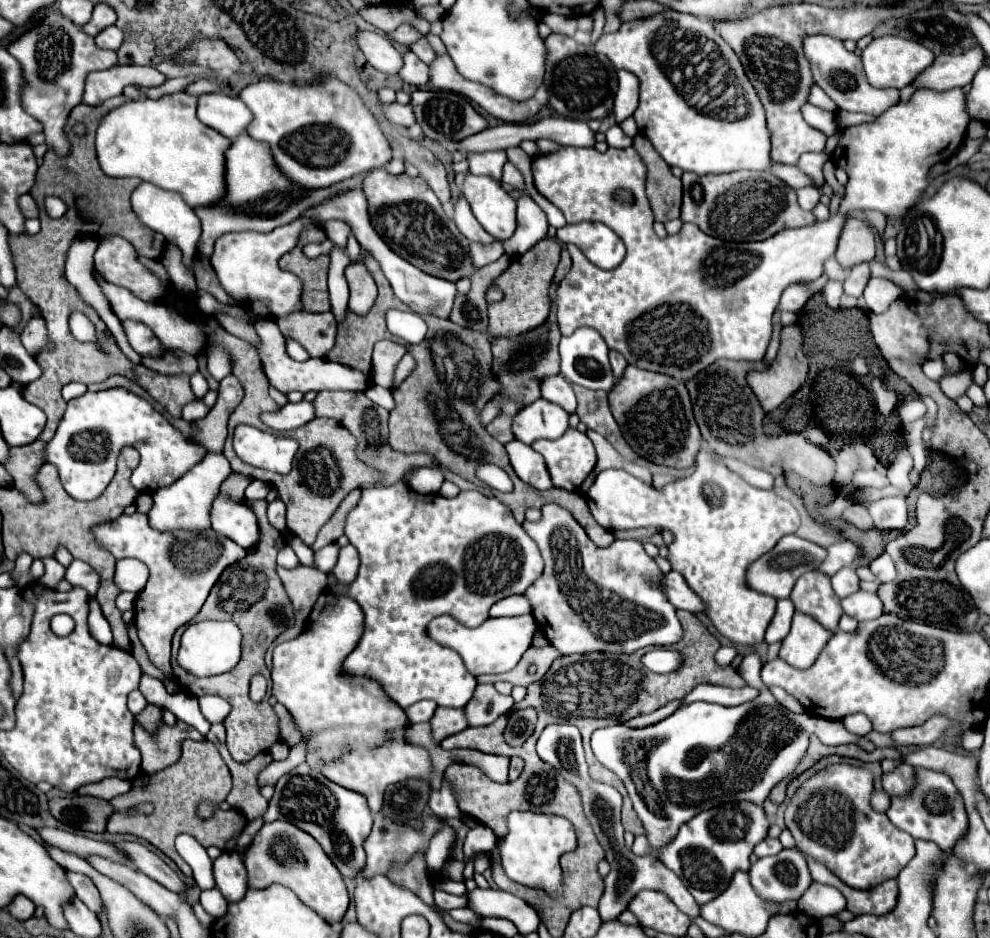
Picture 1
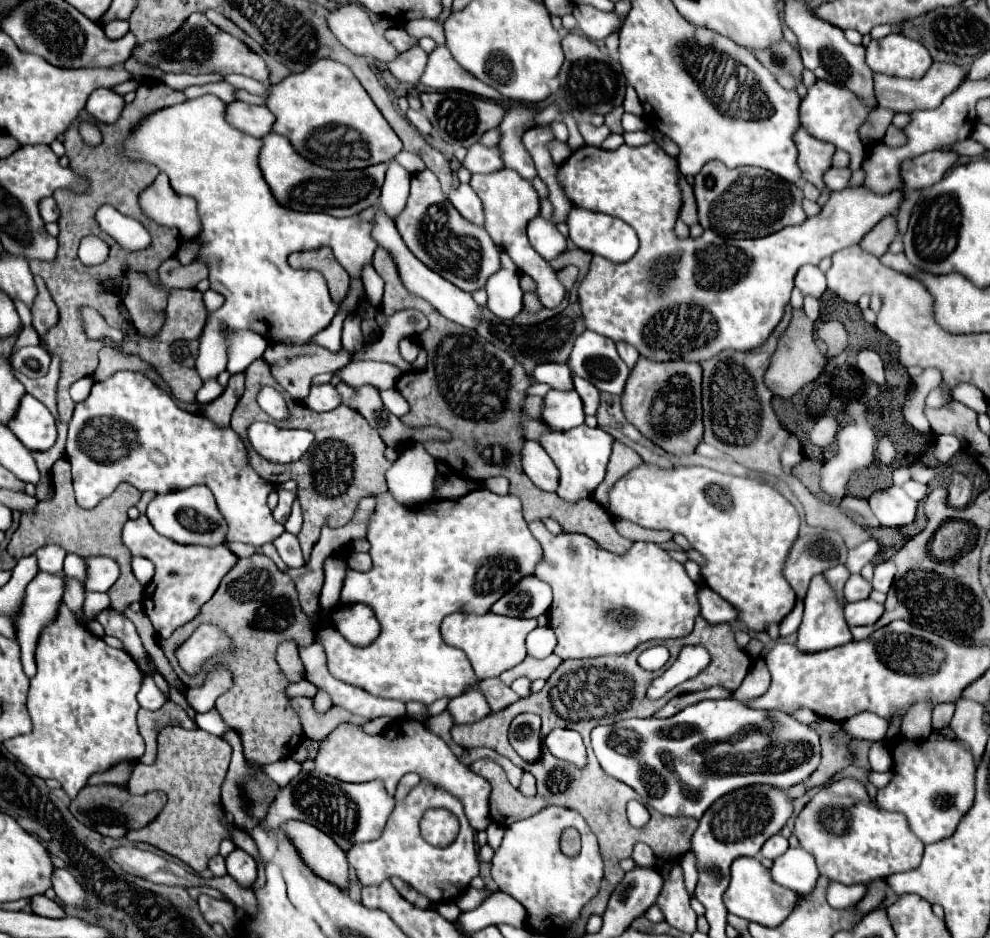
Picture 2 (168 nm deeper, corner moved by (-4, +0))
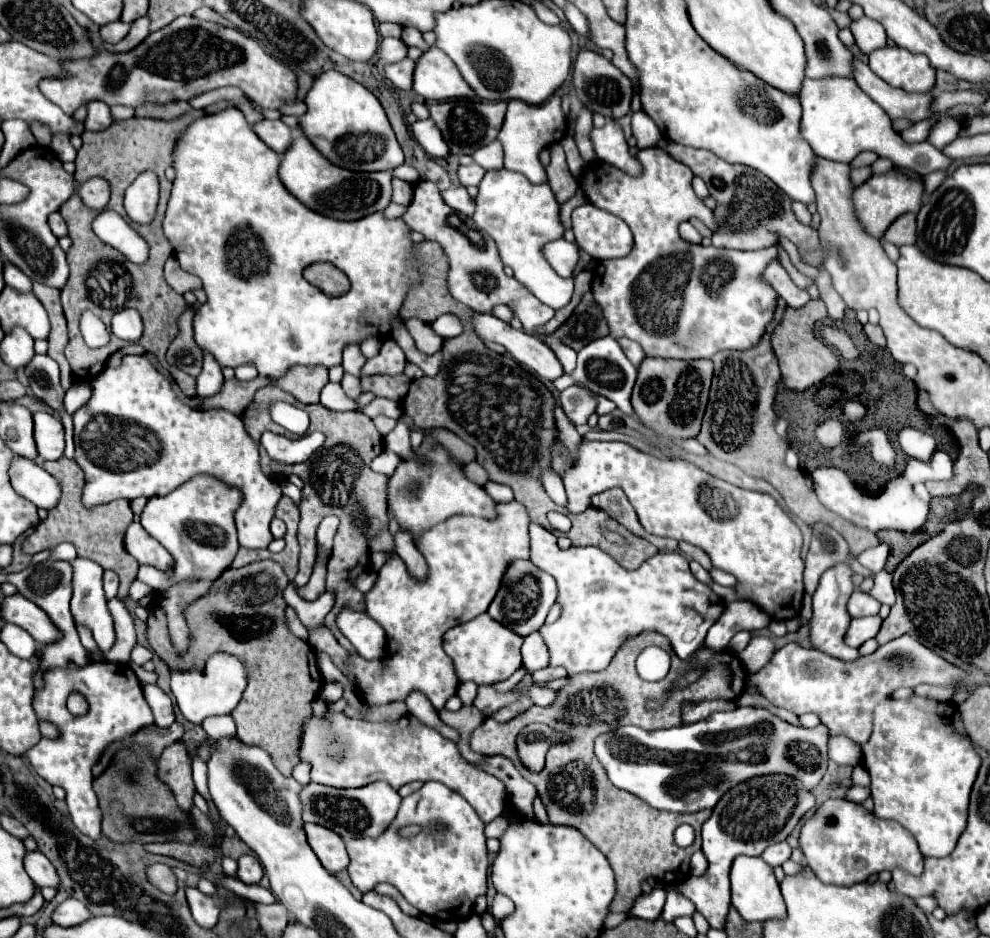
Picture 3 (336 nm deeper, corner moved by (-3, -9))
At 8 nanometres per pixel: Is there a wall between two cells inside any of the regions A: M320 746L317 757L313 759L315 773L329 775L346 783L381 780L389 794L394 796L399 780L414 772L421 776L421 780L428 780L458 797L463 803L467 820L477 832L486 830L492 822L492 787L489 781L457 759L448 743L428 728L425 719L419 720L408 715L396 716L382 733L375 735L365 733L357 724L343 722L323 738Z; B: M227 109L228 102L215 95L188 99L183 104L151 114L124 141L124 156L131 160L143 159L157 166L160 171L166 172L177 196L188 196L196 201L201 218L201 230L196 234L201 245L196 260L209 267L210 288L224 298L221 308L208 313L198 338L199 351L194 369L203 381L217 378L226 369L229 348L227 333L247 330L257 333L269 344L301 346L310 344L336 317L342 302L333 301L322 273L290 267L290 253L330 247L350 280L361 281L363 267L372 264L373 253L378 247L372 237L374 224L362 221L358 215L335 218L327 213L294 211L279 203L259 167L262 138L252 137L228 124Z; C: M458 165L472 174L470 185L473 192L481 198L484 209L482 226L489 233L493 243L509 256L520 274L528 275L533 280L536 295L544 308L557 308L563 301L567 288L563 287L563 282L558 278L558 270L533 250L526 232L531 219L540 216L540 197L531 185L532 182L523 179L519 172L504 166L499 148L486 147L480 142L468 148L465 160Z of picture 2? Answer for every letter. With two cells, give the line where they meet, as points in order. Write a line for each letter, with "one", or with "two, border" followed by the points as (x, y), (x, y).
A: one
B: one
C: two, border (504, 166), (488, 173), (472, 174)

